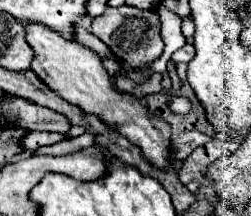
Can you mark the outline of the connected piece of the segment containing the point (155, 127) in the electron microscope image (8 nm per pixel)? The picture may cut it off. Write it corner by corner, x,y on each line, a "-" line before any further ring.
25,23
27,31
27,43
33,47
33,63
31,71
47,85
51,87
59,97
69,101
71,105
81,107
87,113
97,115
105,123
113,123
119,127
119,133
125,135
129,141
137,143
143,151
143,157
155,165
155,167
169,167
169,145
171,145
171,127
153,117
143,101
135,99
133,95
125,95
117,91
109,81
109,73
101,65
101,57
97,53
89,51
87,47
65,39
61,33
41,27
41,23

